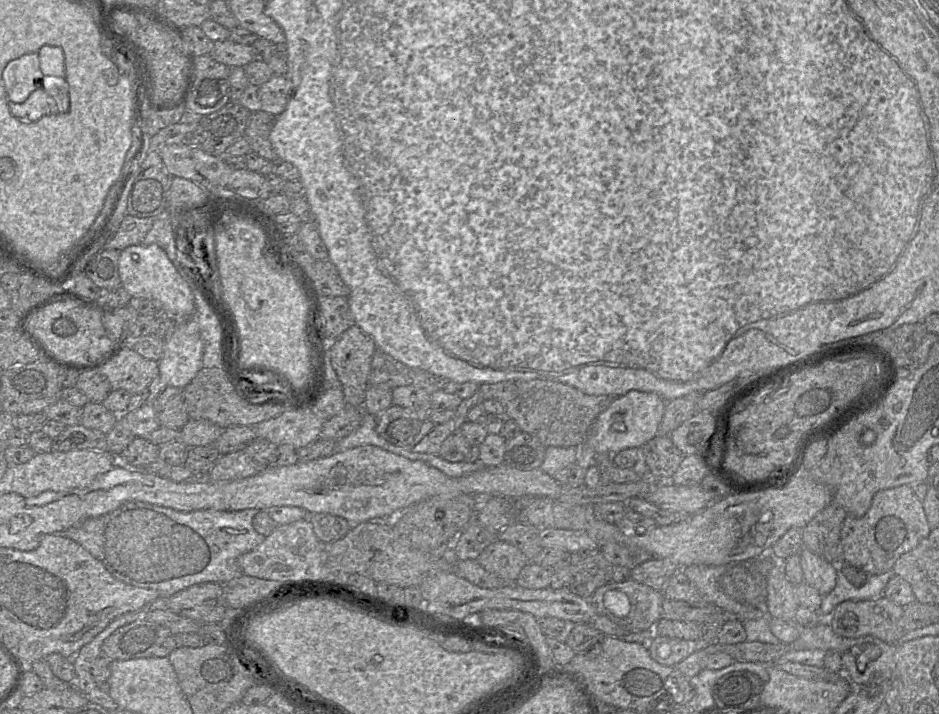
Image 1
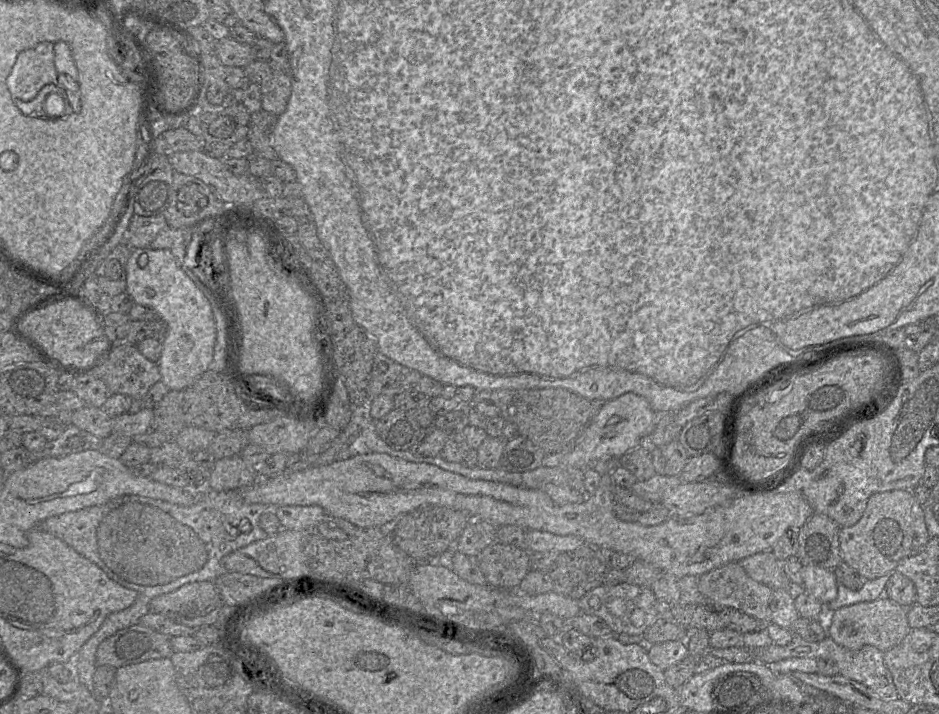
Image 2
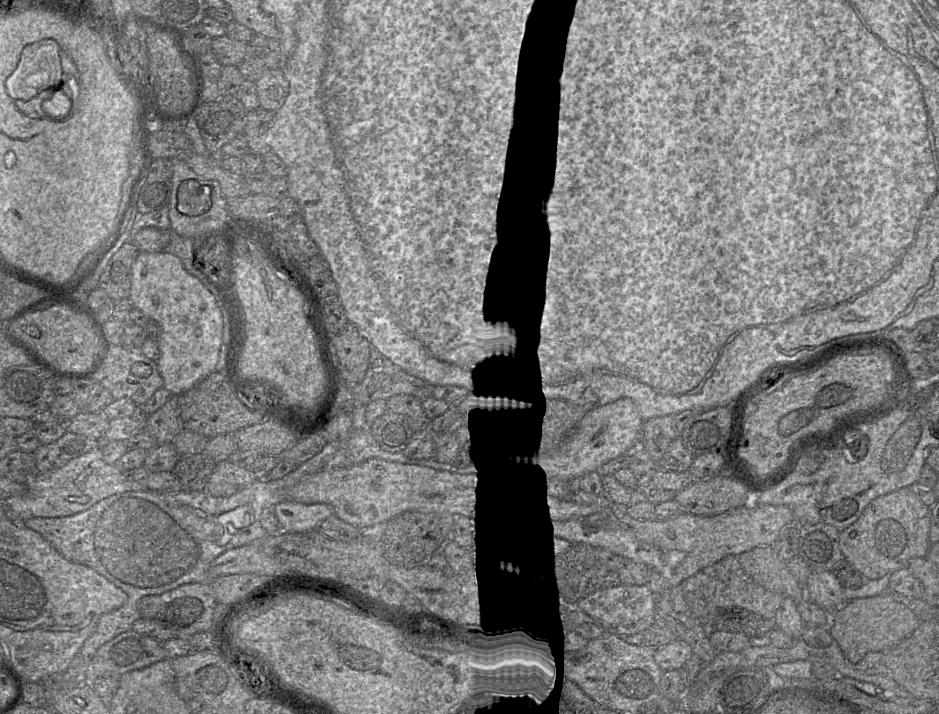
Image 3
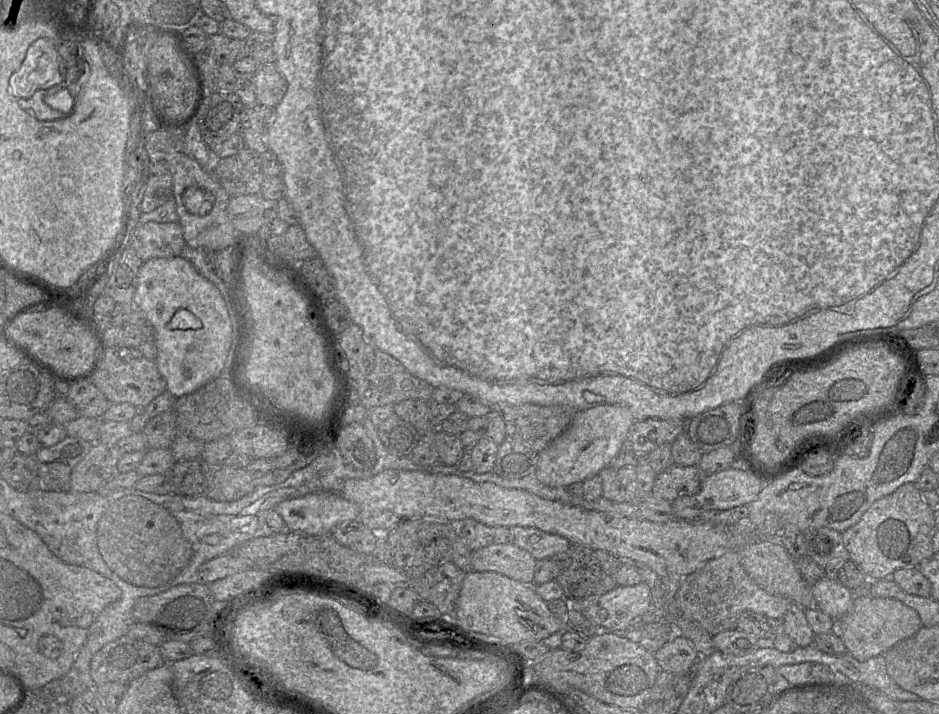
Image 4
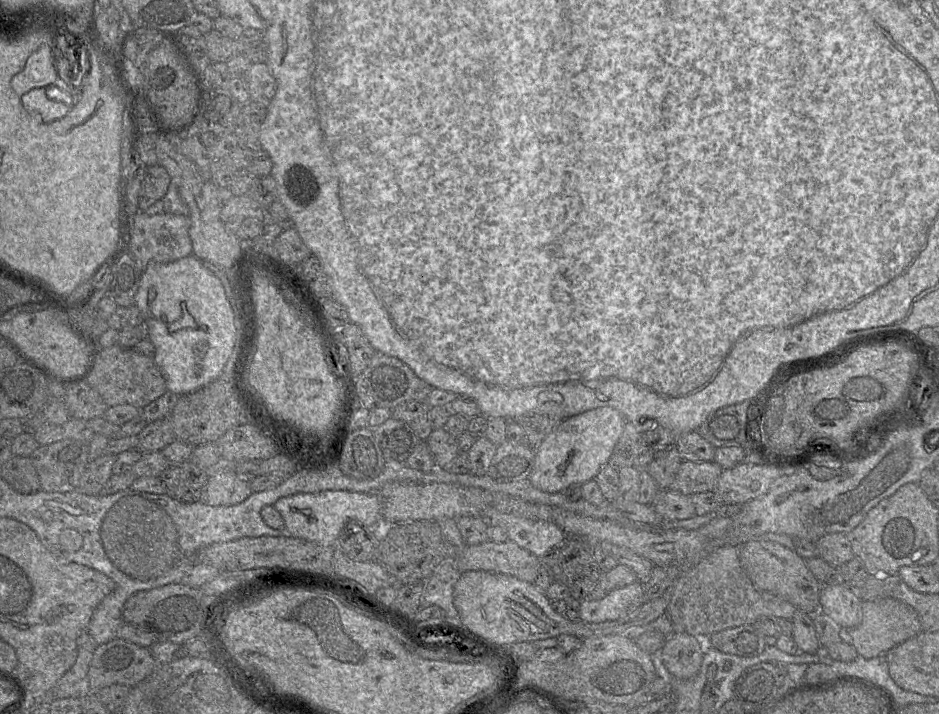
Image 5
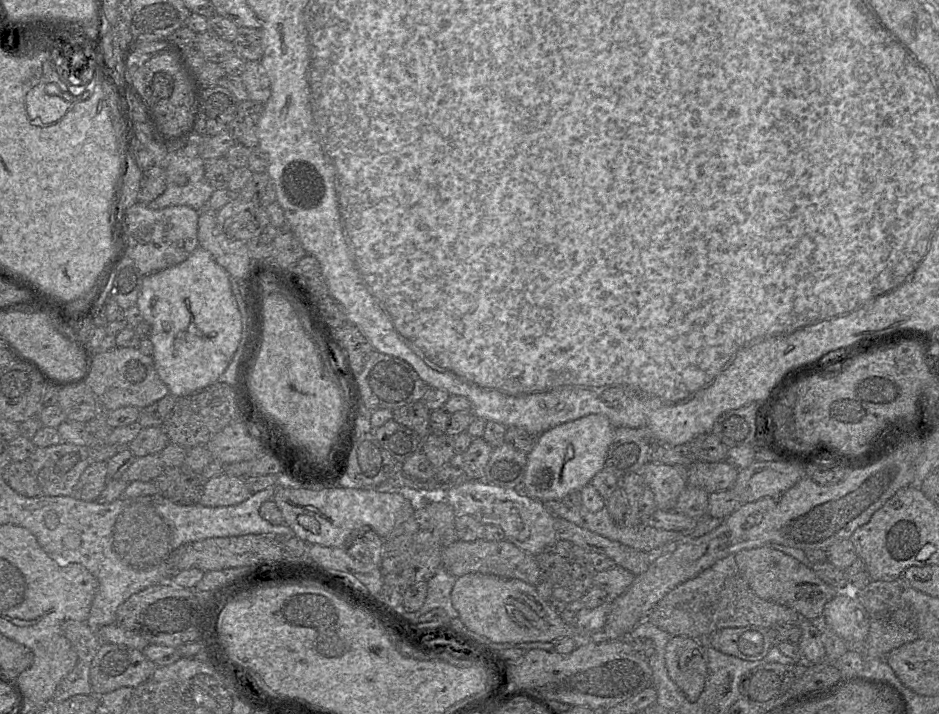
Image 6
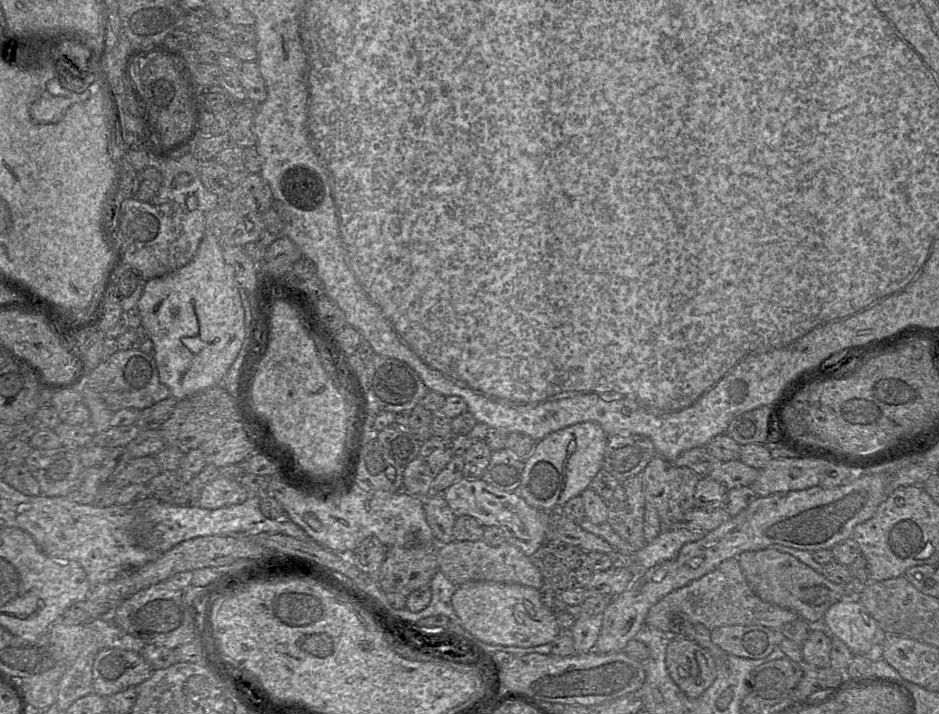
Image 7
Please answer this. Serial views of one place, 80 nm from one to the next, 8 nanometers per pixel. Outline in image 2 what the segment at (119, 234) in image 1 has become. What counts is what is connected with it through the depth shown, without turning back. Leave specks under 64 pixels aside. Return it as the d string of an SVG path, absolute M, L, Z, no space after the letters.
M134 214L120 244L126 244L132 248L149 248L158 233L167 226L162 214L150 217Z

